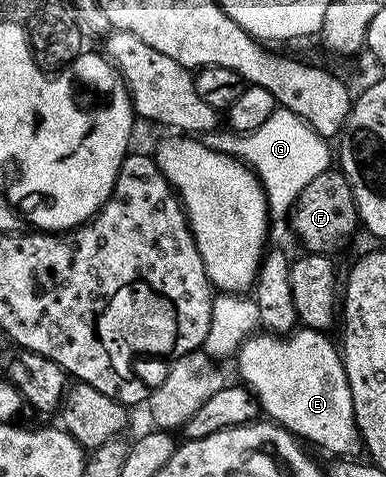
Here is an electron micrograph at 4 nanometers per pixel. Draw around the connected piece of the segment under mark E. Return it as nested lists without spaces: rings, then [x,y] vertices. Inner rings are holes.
[[[295,329],[293,332],[279,336],[269,332],[255,332],[247,338],[236,355],[238,374],[251,394],[258,399],[265,415],[277,425],[289,430],[295,438],[303,443],[311,442],[334,456],[354,456],[360,450],[358,421],[354,416],[352,388],[348,384],[346,369],[342,363],[341,353],[326,339],[321,330]]]

